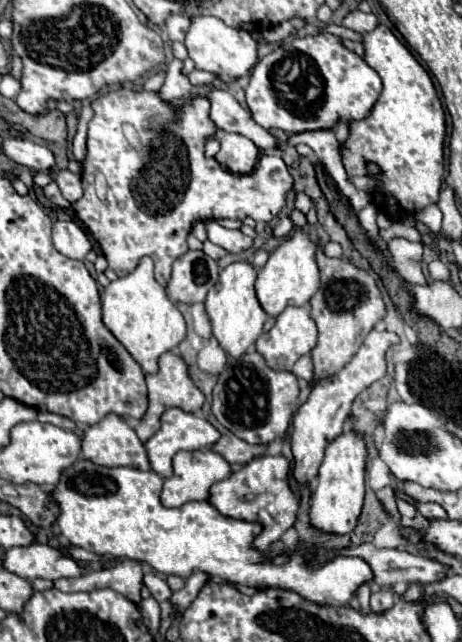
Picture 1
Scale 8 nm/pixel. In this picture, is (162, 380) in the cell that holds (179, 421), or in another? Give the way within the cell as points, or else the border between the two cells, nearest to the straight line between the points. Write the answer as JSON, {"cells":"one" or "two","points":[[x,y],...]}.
{"cells":"two","points":[[144,443],[155,434],[155,431],[159,430],[160,418],[166,410],[179,408],[184,412],[200,414]]}

